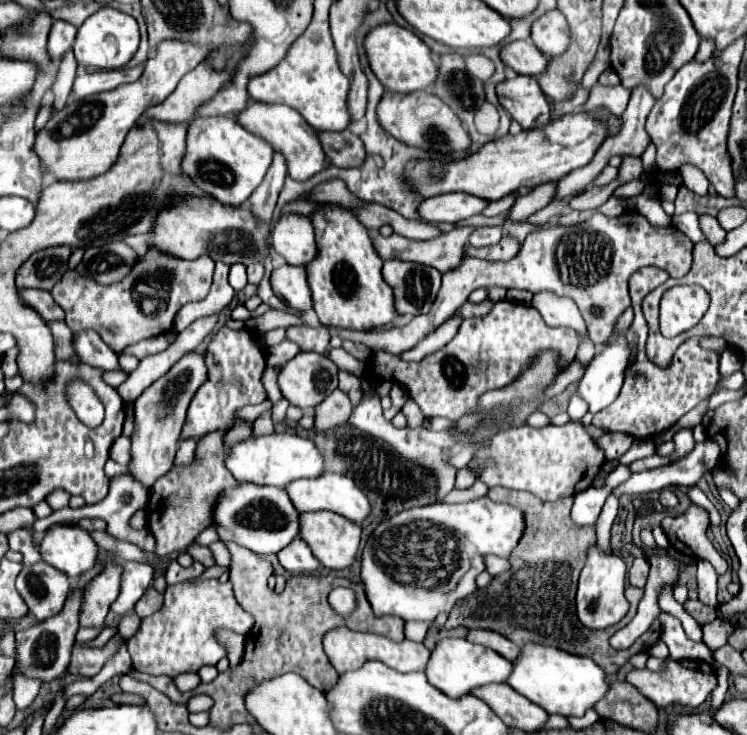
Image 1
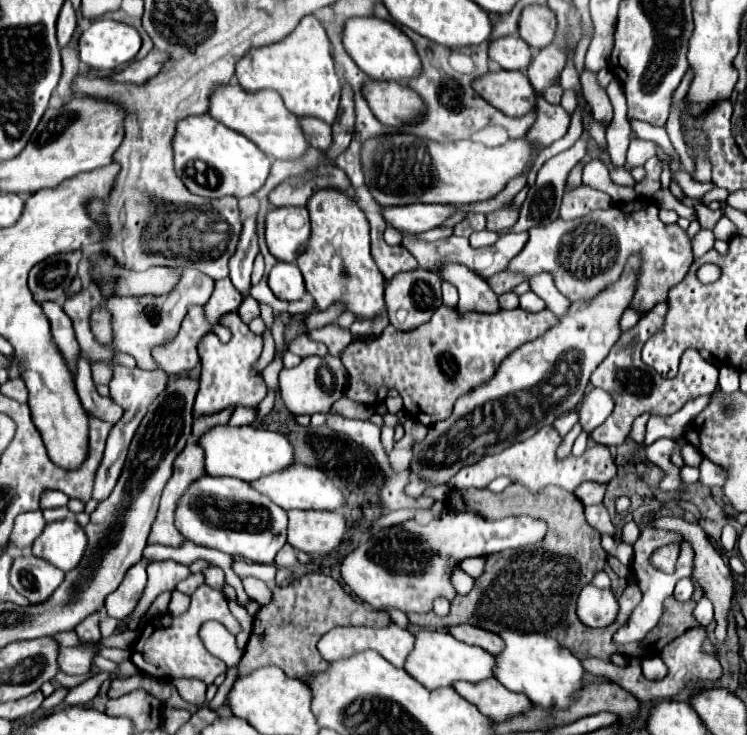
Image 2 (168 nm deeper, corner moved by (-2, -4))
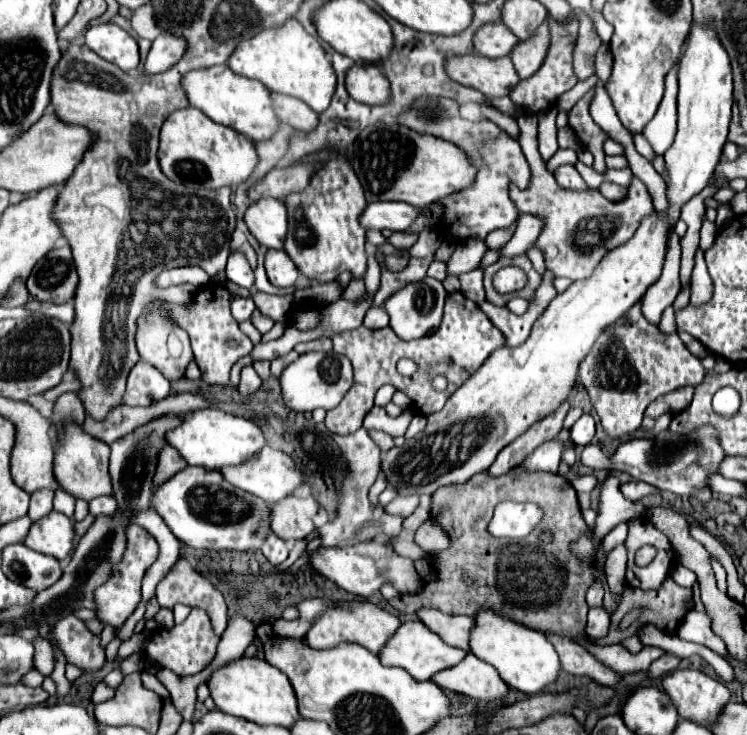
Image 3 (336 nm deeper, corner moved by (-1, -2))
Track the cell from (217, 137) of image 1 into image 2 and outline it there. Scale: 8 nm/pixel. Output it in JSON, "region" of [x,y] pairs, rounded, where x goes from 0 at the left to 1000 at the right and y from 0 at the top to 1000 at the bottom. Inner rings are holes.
{"region":[[[281,155],[252,158],[238,166],[230,199],[236,237],[257,264],[273,269],[337,267],[353,253],[361,234],[361,215],[340,199],[340,193],[321,180],[303,174]]]}

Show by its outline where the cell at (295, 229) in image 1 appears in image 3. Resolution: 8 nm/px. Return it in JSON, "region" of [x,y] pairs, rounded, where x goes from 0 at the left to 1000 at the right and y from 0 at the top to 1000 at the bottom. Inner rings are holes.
{"region":[[[352,269],[336,275],[325,299],[347,332],[368,340],[379,337],[384,318],[384,283],[379,272]]]}

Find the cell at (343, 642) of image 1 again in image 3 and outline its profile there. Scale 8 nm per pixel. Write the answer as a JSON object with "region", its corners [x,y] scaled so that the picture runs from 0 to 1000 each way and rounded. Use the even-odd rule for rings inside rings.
{"region":[[[465,819],[465,827],[440,827],[430,838],[419,844],[419,852],[408,863],[408,873],[416,882],[446,882],[454,873],[475,873],[505,890],[510,879],[521,871],[521,865],[534,854],[534,841],[515,833],[513,827],[497,819]]]}

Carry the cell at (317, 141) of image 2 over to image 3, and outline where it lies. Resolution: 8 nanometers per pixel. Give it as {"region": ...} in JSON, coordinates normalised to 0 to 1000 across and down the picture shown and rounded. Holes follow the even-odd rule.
{"region":[[[363,125],[363,139],[368,141],[368,155],[373,158],[376,166],[398,174],[398,177],[419,177],[427,166],[424,152],[419,152],[411,141],[406,141],[398,133],[379,131],[373,125]]]}

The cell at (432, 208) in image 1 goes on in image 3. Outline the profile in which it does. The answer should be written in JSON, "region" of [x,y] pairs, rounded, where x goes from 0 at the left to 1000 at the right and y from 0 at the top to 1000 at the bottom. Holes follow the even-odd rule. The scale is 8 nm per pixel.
{"region":[[[494,275],[481,302],[489,313],[542,313],[558,294],[558,283],[539,275]]]}

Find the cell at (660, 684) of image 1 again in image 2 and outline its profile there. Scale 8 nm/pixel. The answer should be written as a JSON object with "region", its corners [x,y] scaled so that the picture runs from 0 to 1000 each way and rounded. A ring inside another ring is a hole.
{"region":[[[926,854],[918,863],[908,865],[905,871],[900,871],[900,876],[894,876],[884,888],[884,895],[894,907],[894,917],[886,925],[865,925],[859,912],[857,912],[857,898],[846,895],[838,906],[825,906],[819,901],[806,901],[801,895],[787,895],[782,898],[782,909],[790,917],[798,920],[811,920],[814,925],[830,931],[833,936],[838,936],[841,941],[846,941],[857,955],[884,955],[884,952],[897,952],[902,950],[910,939],[916,939],[924,931],[934,931],[934,928],[959,928],[967,920],[967,909],[964,901],[953,893],[945,893],[937,887],[937,873],[945,868],[945,857],[942,854]]]}

